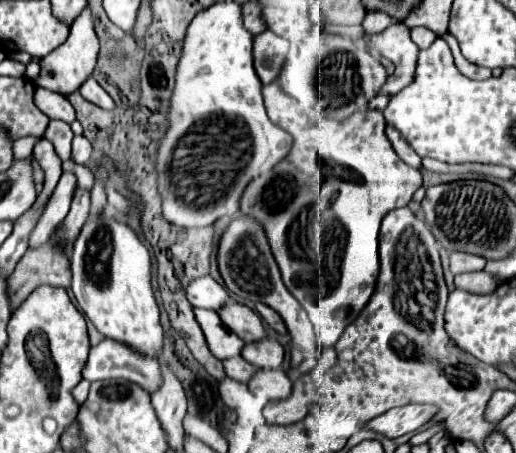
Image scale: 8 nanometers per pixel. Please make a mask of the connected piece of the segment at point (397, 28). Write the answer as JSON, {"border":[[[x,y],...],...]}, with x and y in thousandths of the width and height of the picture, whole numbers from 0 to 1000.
{"border":[[[781,49],[746,62],[731,79],[711,79],[711,102],[719,119],[746,124],[766,141],[766,159],[762,168],[754,168],[738,203],[762,212],[777,203],[785,190],[793,190],[793,181],[800,181],[812,102],[797,88],[793,62]]]}

